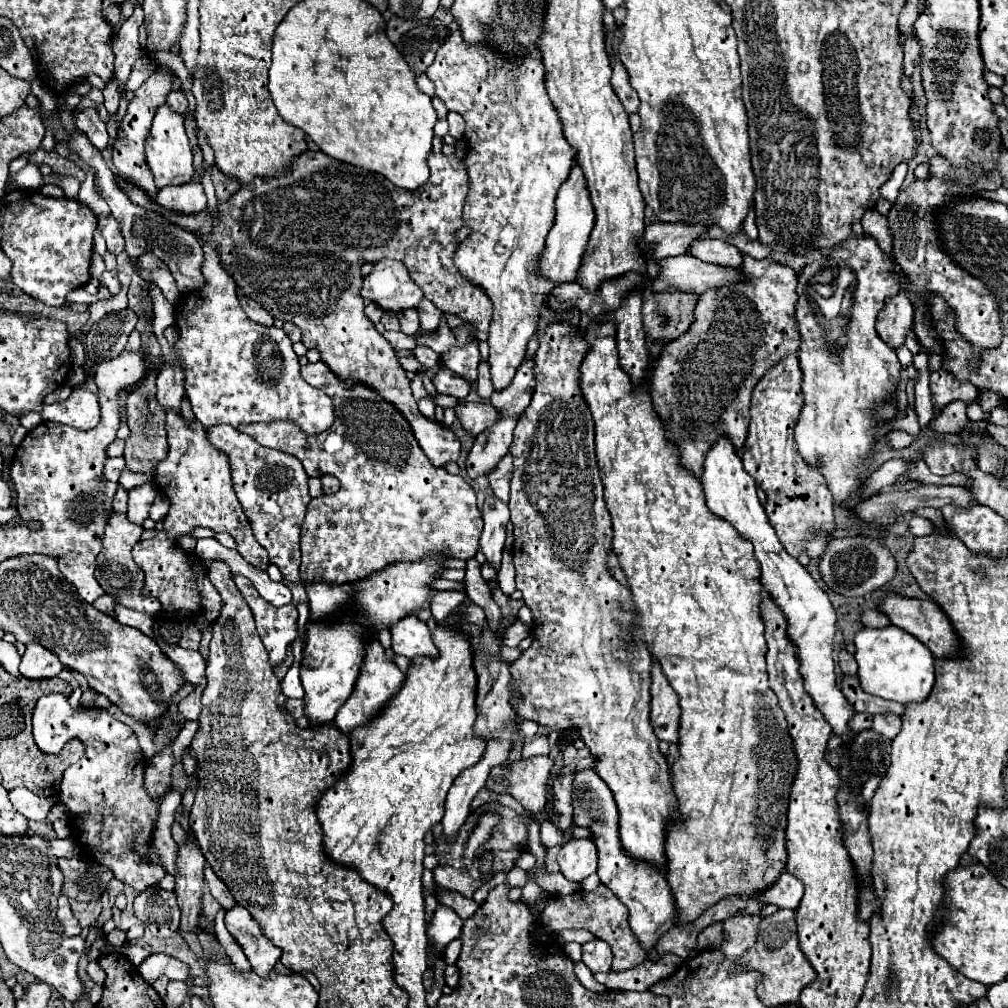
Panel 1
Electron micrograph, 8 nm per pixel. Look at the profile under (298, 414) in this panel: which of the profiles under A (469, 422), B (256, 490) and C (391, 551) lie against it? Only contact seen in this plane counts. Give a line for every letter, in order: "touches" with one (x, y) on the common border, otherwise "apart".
A: apart
B: touches (223, 423)
C: touches (292, 421)

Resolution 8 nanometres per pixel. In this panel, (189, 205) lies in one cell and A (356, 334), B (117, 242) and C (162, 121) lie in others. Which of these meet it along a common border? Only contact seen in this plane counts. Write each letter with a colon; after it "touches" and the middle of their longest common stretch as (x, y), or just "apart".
A: touches (177, 212)
B: apart
C: touches (175, 185)

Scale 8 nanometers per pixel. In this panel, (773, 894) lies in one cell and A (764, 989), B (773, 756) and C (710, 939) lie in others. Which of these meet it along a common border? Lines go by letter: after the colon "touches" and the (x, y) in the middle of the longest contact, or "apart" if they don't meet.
A: touches (787, 908)
B: touches (763, 888)
C: apart

